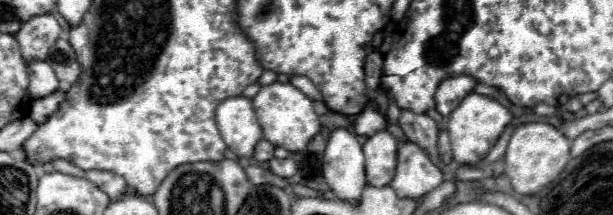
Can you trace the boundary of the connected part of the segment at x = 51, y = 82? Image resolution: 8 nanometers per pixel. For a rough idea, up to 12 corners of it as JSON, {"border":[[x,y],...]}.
{"border":[[44,61],[28,65],[30,99],[46,97],[60,87]]}

